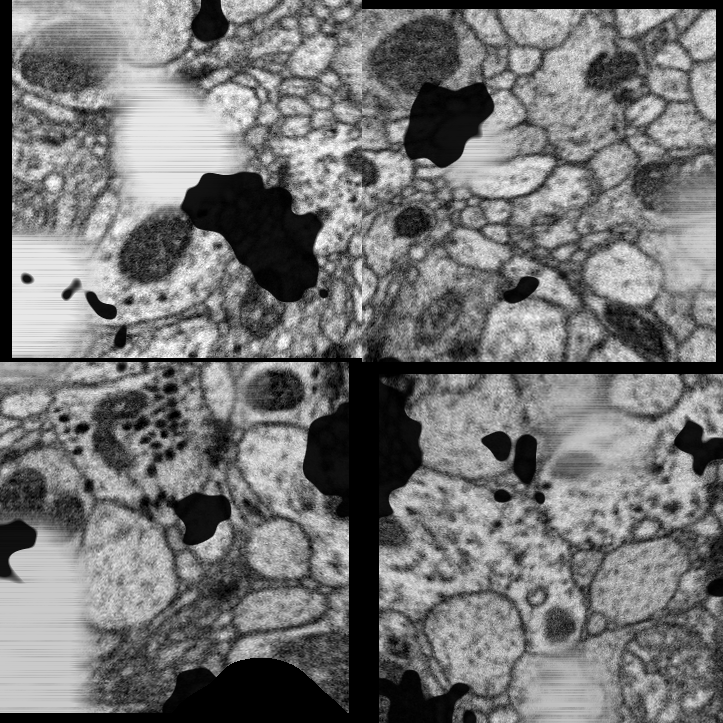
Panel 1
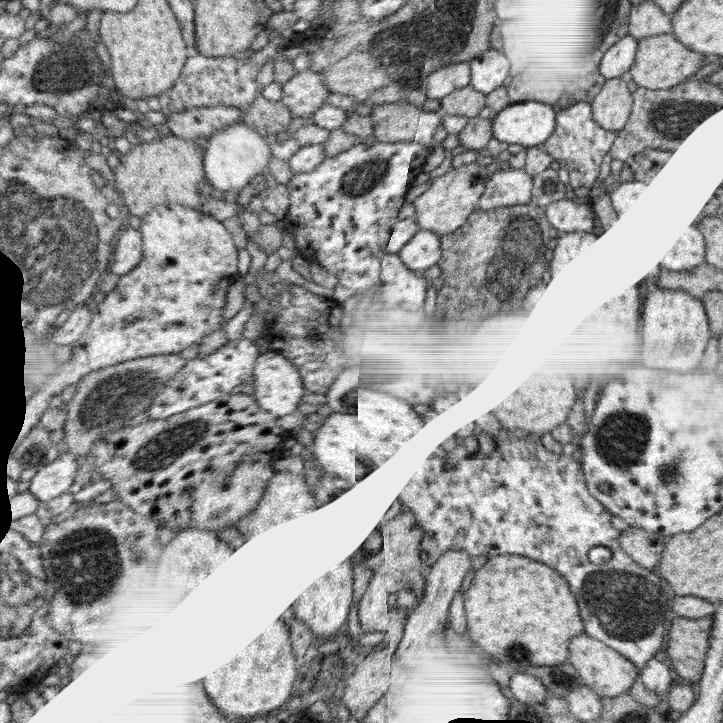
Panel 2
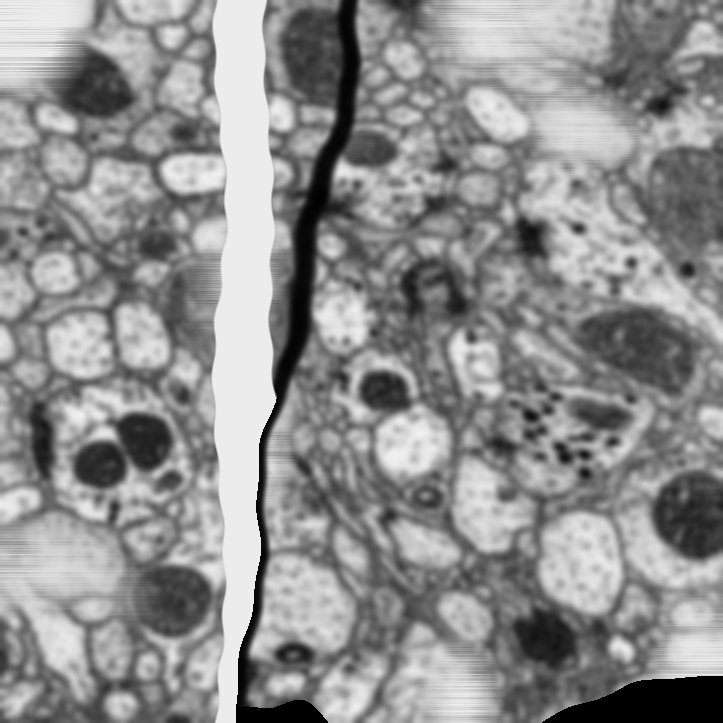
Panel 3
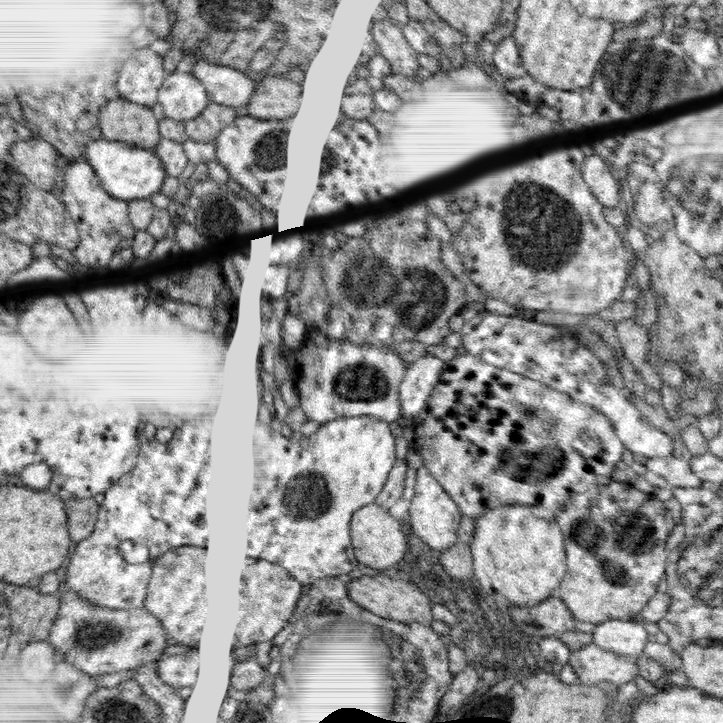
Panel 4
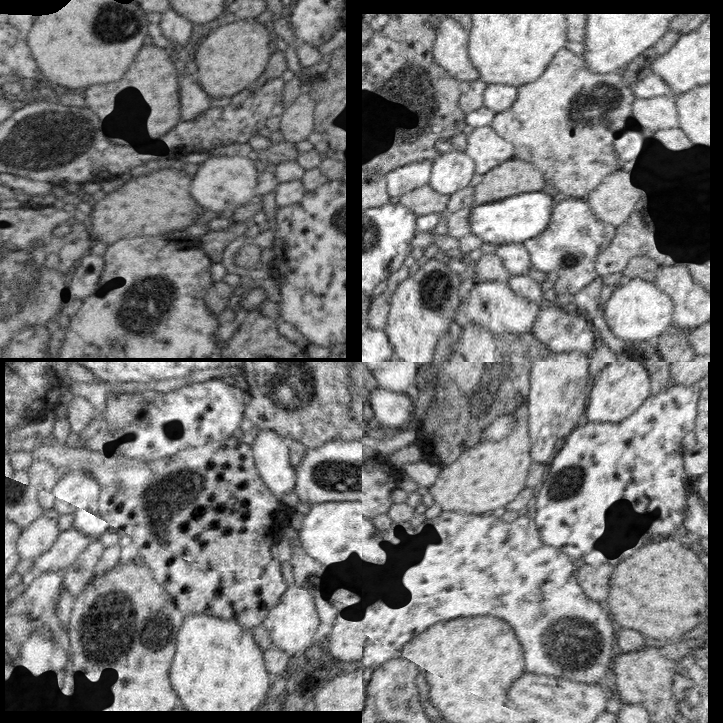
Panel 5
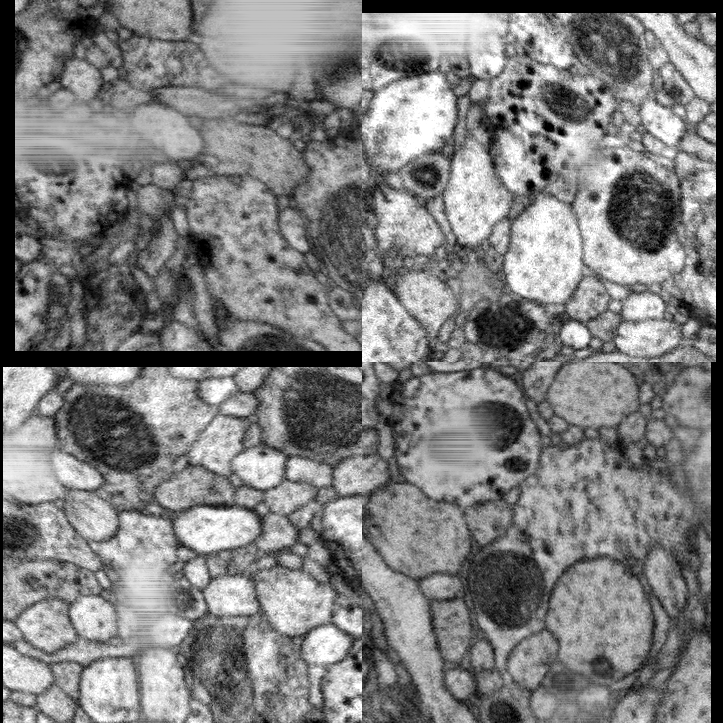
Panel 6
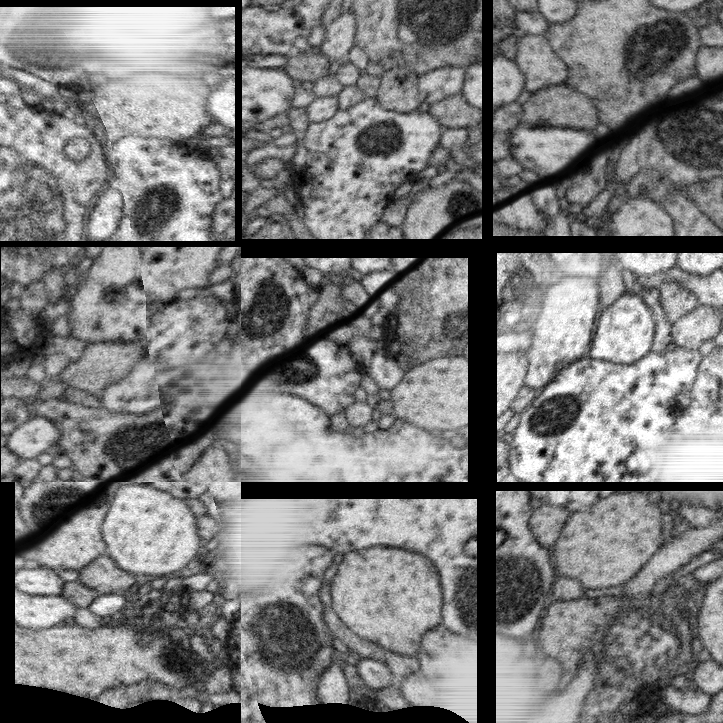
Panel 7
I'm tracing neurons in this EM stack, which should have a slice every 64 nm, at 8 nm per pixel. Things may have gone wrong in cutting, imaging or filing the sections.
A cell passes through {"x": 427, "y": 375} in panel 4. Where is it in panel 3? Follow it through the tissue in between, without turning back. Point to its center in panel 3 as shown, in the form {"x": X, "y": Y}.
{"x": 472, "y": 352}

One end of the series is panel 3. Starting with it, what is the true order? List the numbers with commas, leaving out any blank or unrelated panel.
3, 6, 2, 7, 5, 1, 4

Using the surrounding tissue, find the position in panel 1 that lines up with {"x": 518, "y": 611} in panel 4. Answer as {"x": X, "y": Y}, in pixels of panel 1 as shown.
{"x": 126, "y": 629}

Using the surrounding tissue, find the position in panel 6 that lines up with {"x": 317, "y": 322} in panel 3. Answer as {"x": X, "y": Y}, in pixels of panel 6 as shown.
{"x": 327, "y": 696}

